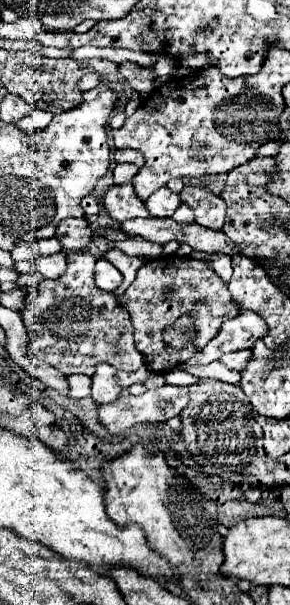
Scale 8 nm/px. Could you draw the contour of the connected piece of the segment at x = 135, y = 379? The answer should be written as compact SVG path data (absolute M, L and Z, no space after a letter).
M97 365L95 373L93 373L93 385L91 385L91 397L95 403L103 405L103 403L113 403L123 389L131 387L133 383L143 383L149 377L149 369L147 365L141 365L141 369L127 373L127 371L119 371L113 369L111 365Z

